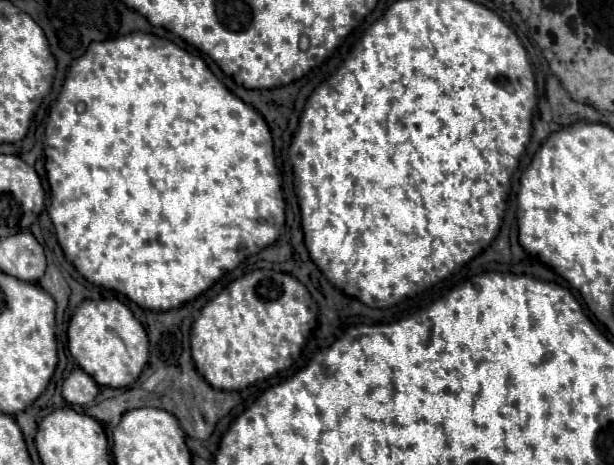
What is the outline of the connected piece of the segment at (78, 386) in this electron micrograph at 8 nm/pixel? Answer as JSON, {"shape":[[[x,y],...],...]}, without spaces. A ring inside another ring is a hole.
{"shape":[[[75,369],[63,381],[63,389],[61,389],[63,399],[71,405],[87,405],[95,399],[97,393],[99,393],[97,383],[83,369]]]}

